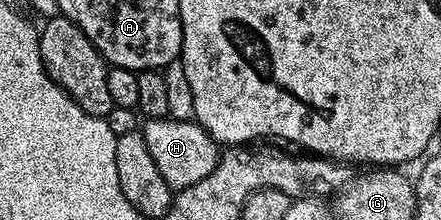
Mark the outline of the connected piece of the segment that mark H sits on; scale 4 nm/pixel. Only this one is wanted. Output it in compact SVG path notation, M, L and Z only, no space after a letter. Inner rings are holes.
M145 119L139 130L147 141L147 153L151 153L163 181L174 193L203 181L221 160L222 148L193 119Z

